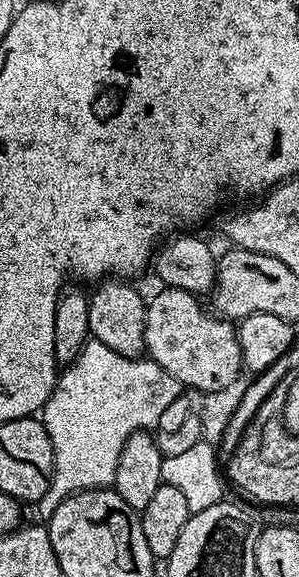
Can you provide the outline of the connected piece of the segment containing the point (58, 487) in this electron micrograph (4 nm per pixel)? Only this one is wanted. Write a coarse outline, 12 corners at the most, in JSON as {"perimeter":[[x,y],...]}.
{"perimeter":[[88,338],[41,412],[50,519],[110,488],[123,443],[169,409],[173,376]]}

